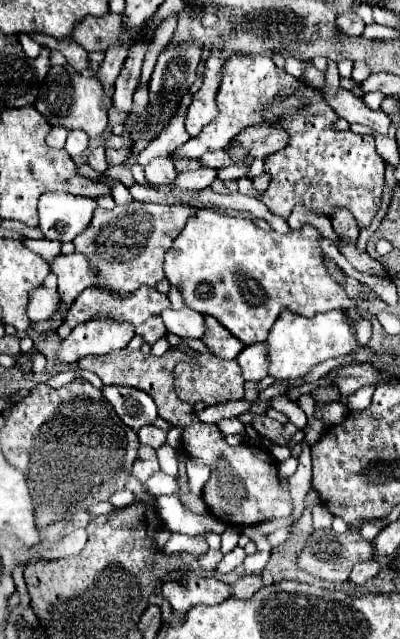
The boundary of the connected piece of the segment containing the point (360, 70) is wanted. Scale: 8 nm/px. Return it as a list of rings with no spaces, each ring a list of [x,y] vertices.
[[[360,60],[354,62],[354,70],[352,70],[352,80],[354,80],[354,82],[360,84],[360,82],[364,82],[370,74],[372,74],[372,72],[370,72],[370,66],[368,66],[366,62],[360,62]]]

